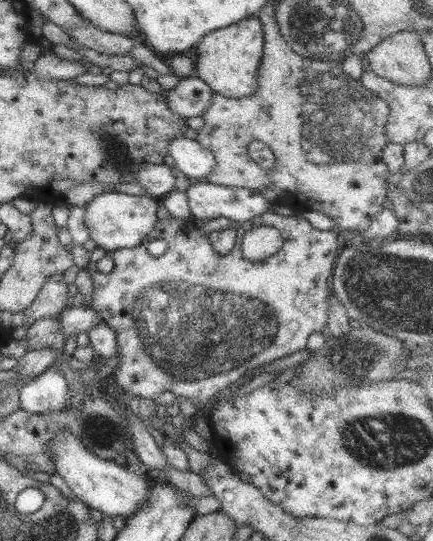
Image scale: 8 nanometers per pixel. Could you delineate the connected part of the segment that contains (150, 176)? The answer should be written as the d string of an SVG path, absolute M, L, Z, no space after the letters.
M144 163L136 172L135 183L144 188L144 192L153 198L167 195L176 190L176 177L168 165Z

